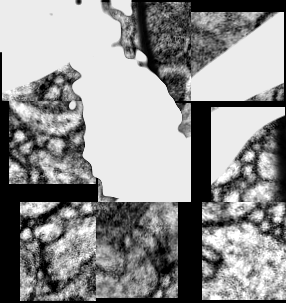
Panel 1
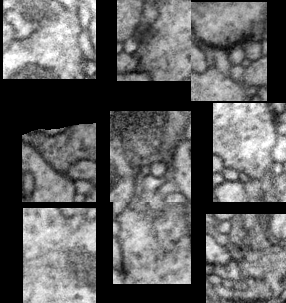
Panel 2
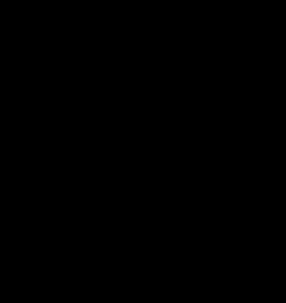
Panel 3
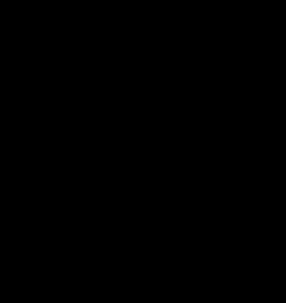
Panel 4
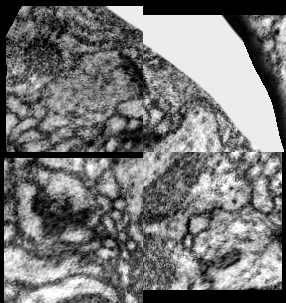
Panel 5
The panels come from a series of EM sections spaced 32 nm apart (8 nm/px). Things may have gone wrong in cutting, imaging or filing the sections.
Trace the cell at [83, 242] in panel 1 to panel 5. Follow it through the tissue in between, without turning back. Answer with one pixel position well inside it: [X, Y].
[101, 81]

